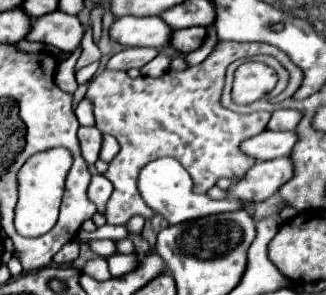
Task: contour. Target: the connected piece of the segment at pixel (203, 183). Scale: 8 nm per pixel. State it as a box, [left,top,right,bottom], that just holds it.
[87,42,303,224]

